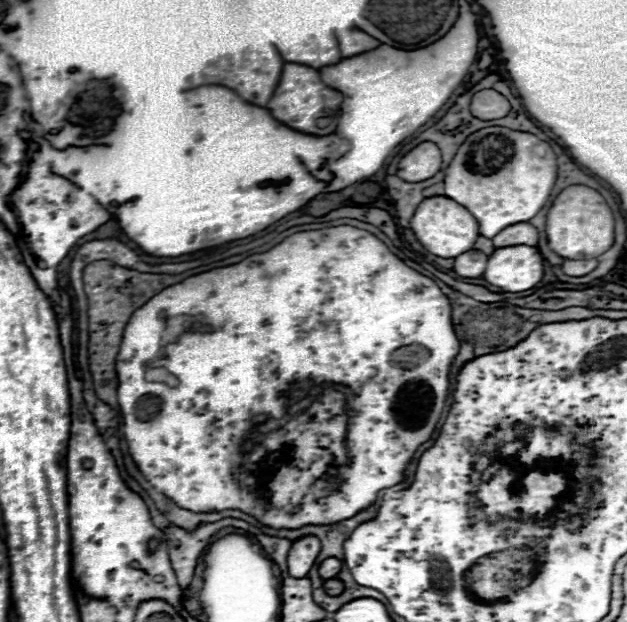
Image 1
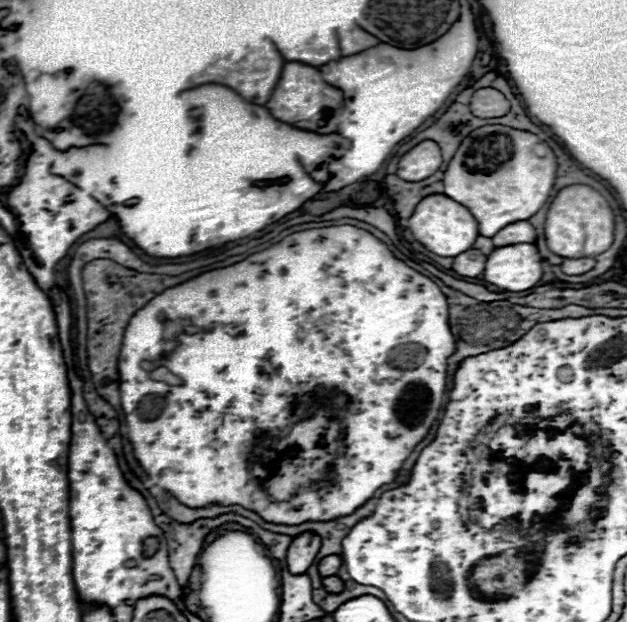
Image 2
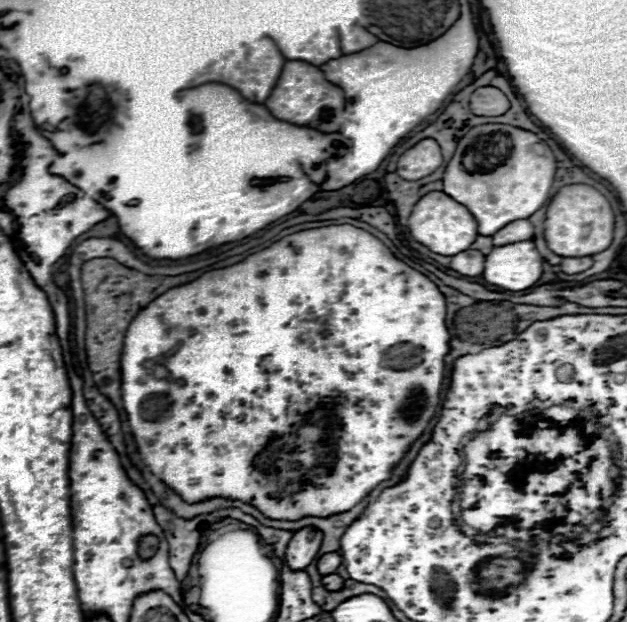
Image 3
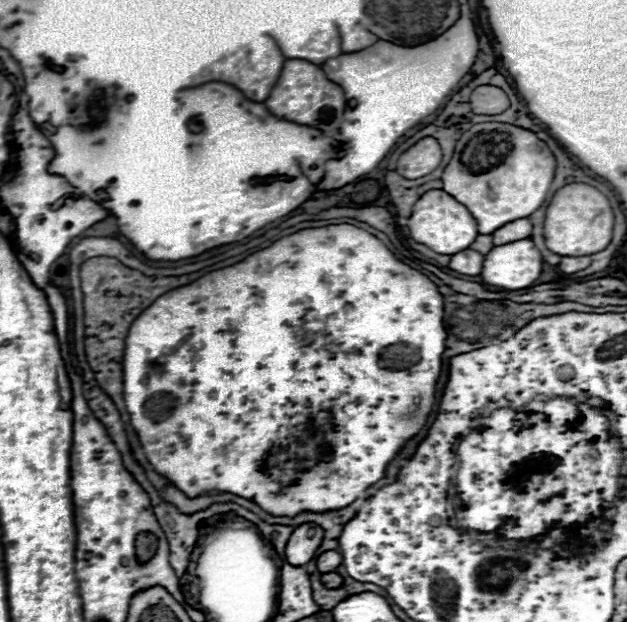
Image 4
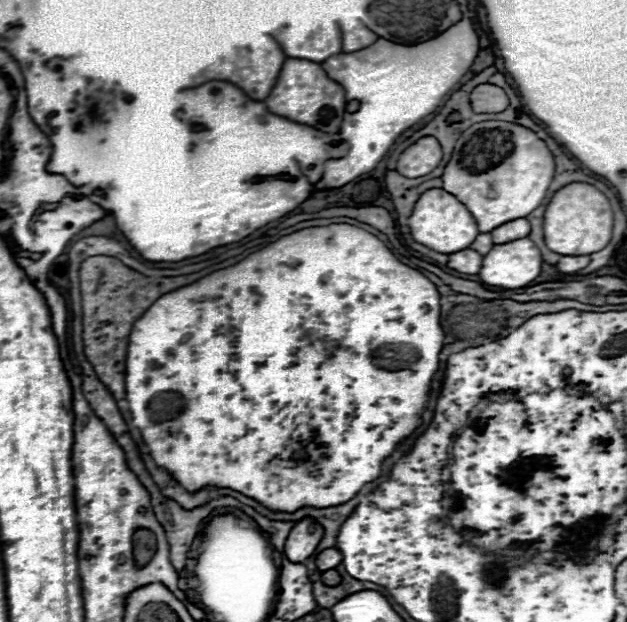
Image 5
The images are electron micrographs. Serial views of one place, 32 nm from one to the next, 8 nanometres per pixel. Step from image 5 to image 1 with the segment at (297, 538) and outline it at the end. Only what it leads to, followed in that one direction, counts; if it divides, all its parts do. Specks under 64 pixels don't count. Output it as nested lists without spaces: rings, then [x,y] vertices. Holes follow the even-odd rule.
[[[304,536],[296,540],[288,552],[288,572],[294,578],[302,578],[312,568],[320,552],[320,540],[316,536]]]

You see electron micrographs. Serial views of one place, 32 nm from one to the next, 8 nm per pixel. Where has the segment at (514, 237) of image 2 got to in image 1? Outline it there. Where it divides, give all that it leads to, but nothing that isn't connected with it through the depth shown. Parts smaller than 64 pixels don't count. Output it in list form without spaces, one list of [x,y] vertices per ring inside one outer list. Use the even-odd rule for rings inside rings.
[[[516,224],[512,228],[504,228],[504,232],[498,232],[492,238],[496,248],[506,248],[506,246],[518,246],[518,244],[528,244],[538,248],[538,230],[532,224]]]

